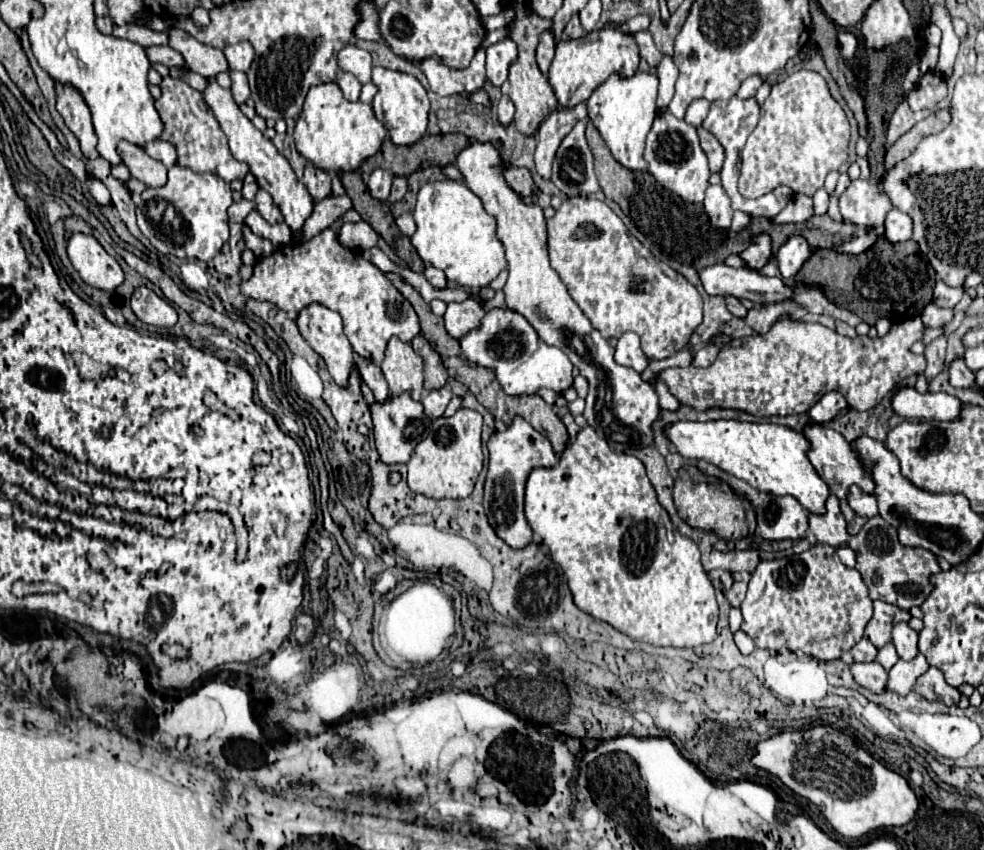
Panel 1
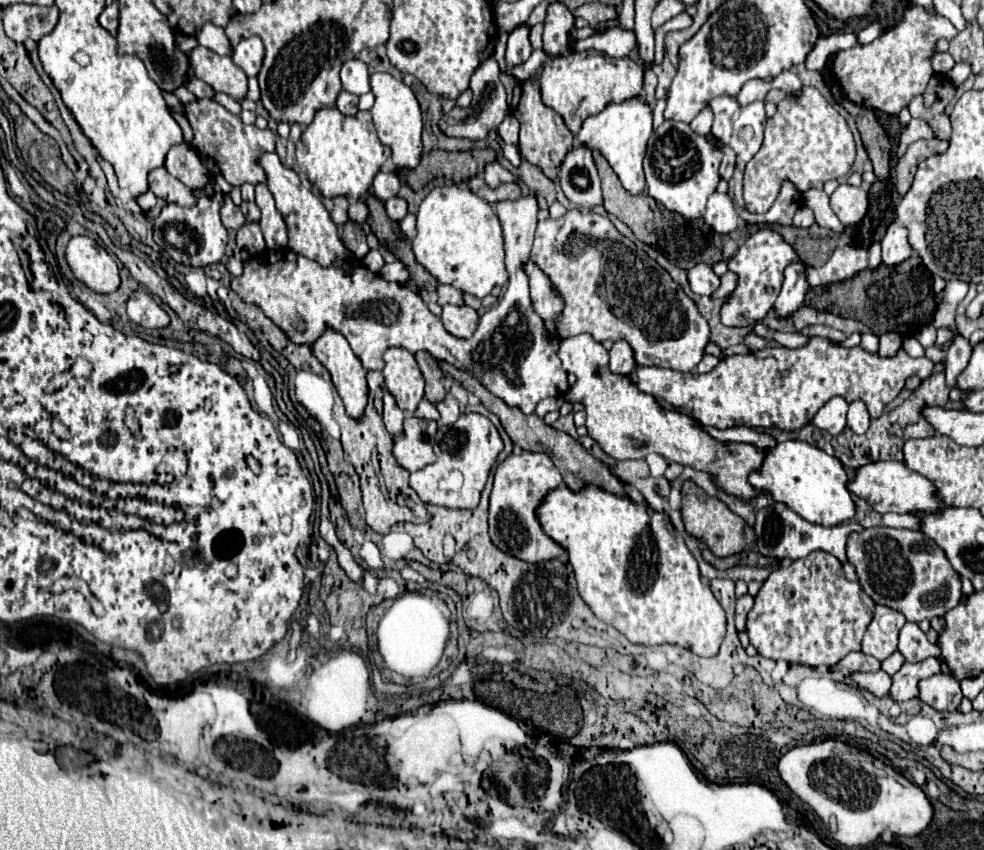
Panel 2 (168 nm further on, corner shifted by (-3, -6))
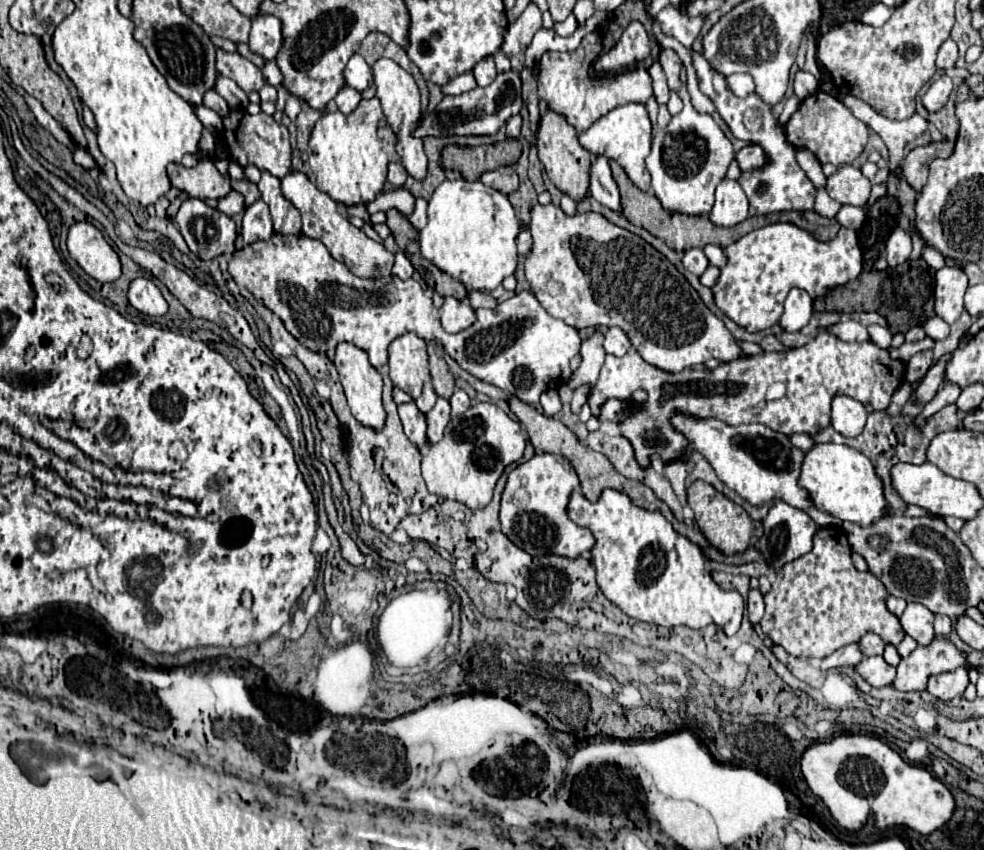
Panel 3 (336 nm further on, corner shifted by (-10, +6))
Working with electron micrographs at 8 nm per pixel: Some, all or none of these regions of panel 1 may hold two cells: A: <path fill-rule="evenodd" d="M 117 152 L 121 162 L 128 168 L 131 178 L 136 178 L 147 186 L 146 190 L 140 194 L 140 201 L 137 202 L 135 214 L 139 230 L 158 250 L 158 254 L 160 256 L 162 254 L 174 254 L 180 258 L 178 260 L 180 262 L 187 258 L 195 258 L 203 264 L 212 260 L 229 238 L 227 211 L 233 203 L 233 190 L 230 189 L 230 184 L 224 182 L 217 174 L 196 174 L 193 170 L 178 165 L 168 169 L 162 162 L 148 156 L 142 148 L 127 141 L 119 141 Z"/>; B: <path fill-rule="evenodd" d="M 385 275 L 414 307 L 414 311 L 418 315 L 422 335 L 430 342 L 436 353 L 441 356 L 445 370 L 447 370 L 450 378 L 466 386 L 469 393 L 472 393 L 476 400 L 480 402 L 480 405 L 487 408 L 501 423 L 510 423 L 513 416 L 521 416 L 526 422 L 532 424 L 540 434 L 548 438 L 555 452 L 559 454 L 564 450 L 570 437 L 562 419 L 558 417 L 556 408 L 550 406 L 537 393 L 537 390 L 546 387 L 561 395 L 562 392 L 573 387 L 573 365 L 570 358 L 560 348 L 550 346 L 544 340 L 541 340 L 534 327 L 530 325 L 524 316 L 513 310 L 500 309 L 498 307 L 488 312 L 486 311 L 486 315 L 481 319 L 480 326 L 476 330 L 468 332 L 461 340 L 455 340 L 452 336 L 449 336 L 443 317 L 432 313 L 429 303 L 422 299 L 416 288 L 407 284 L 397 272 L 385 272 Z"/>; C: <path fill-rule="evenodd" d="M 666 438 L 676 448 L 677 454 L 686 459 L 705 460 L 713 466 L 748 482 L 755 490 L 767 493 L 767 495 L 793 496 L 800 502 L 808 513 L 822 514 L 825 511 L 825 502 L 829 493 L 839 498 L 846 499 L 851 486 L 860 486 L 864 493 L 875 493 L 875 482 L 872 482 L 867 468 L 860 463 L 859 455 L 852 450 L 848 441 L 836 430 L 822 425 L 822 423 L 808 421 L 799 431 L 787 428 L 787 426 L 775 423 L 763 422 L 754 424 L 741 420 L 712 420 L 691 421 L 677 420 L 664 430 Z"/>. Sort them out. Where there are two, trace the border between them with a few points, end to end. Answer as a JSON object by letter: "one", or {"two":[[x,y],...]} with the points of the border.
{"A":{"two":[[168,169],[166,181],[162,185],[147,187]]},"B":{"two":[[459,340],[461,352],[470,361],[490,368],[506,393],[536,393]]},"C":{"two":[[800,430],[800,433],[809,444],[806,457],[831,492]]}}

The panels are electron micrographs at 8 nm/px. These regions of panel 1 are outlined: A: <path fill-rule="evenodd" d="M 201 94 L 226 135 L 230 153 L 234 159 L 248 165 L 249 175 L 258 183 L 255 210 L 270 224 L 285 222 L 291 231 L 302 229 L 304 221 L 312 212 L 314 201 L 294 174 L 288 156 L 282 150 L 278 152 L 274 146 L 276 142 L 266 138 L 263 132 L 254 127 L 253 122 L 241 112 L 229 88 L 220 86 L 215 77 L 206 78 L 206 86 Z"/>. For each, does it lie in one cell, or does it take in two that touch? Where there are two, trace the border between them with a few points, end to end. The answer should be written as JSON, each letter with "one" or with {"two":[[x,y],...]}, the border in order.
{"A":{"two":[[259,189],[262,188],[272,198],[285,221]]}}

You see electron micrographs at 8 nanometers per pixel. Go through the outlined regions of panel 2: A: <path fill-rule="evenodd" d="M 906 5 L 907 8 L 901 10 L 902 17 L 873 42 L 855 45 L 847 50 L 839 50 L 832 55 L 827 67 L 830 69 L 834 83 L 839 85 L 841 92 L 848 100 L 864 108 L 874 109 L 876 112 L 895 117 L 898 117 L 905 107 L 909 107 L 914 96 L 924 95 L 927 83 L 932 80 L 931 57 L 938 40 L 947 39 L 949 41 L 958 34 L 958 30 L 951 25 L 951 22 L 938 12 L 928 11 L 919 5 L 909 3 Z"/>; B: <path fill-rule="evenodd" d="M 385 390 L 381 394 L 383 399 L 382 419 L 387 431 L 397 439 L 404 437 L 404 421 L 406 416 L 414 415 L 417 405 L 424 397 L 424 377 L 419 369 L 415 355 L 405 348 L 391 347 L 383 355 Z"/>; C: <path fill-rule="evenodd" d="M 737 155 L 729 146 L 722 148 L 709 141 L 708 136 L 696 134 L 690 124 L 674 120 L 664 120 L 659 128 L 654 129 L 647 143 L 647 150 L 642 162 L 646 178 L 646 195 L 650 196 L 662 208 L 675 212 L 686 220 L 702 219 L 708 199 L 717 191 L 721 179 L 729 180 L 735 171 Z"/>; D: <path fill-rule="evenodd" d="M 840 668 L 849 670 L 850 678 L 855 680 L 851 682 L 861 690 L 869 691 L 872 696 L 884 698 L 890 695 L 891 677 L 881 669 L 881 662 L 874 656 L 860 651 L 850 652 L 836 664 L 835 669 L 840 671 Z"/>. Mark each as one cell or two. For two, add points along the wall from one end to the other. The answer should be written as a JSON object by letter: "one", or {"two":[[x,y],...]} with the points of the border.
{"A":"one","B":{"two":[[385,389],[394,402],[406,415]]},"C":{"two":[[721,148],[722,157],[718,169],[718,174],[721,178]]},"D":{"two":[[881,669],[876,671],[854,671],[849,674]]}}

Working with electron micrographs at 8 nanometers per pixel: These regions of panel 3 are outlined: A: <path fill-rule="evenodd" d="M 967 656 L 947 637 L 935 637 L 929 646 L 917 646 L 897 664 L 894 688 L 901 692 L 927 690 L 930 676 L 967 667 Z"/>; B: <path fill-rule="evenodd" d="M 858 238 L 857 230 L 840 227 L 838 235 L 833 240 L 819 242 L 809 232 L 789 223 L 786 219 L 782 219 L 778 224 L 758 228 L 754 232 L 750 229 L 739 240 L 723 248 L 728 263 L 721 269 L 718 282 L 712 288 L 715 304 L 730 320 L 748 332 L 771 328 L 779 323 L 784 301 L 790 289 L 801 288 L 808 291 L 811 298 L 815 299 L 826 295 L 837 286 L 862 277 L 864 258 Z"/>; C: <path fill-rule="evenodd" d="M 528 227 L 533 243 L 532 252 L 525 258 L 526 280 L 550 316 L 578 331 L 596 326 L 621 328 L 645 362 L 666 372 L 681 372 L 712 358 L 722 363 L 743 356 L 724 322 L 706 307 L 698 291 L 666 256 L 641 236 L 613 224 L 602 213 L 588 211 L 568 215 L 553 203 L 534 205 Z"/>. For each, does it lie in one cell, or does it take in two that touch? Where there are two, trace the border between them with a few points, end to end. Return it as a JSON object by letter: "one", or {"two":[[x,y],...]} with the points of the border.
{"A":"one","B":"one","C":"one"}

